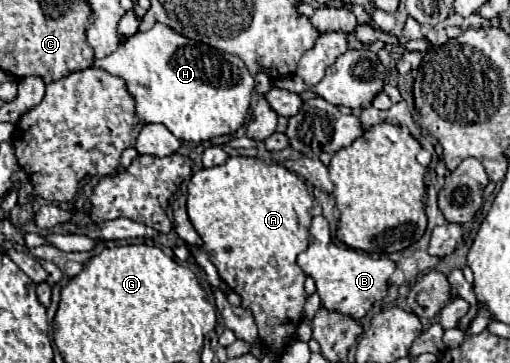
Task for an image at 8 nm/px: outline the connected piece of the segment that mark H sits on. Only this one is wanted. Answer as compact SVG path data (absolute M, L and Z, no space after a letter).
M160 24L144 34L136 32L132 38L126 38L114 54L94 60L92 68L102 68L124 78L130 94L136 98L136 114L148 124L164 124L178 140L186 142L206 142L236 132L246 120L250 96L254 92L254 78L248 74L244 62L238 56L214 50L202 42L192 42Z

